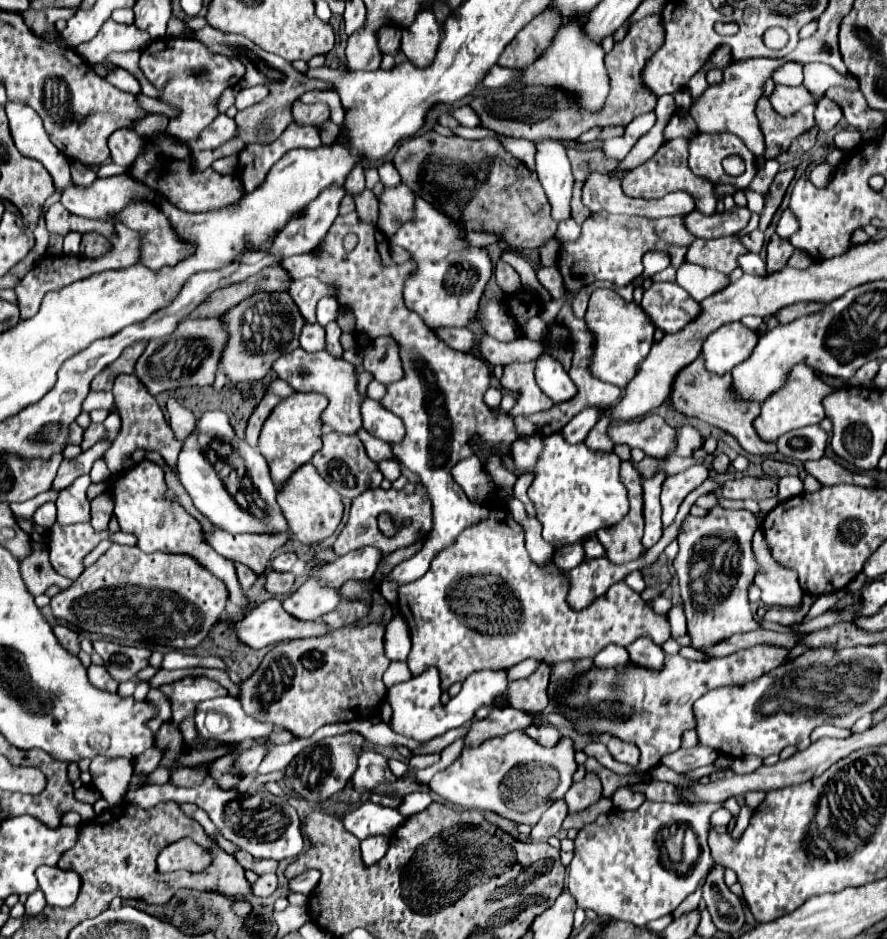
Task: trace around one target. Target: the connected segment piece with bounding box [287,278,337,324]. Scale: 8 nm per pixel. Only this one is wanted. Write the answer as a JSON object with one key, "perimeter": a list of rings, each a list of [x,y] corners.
{"perimeter":[[[303,278],[303,280],[295,280],[289,286],[289,296],[295,300],[297,308],[301,310],[301,316],[305,318],[307,324],[315,322],[315,304],[323,298],[323,296],[335,297],[335,288],[333,286],[325,286],[321,284],[317,278]]]}

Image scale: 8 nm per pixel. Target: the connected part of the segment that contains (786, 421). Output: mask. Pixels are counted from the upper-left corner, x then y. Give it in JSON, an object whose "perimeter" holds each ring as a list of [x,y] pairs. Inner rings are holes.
{"perimeter":[[[795,366],[787,384],[781,390],[777,390],[767,402],[763,402],[761,414],[755,420],[757,434],[767,442],[775,442],[779,436],[783,436],[789,430],[803,428],[803,426],[809,426],[809,424],[819,424],[825,418],[825,410],[823,410],[821,402],[823,402],[825,396],[833,394],[835,390],[837,388],[823,382],[811,368]]]}

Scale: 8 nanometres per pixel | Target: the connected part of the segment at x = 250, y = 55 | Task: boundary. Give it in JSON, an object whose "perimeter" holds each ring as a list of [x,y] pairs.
{"perimeter":[[[205,26],[205,28],[197,30],[193,34],[193,38],[197,38],[201,44],[209,46],[209,50],[213,50],[213,54],[225,54],[229,58],[237,58],[237,60],[245,62],[245,78],[239,82],[241,88],[249,88],[253,84],[267,84],[267,88],[269,88],[269,98],[265,98],[257,106],[251,106],[249,110],[237,112],[237,116],[235,116],[235,122],[239,124],[237,138],[231,138],[229,142],[225,142],[223,146],[219,146],[215,150],[205,150],[205,152],[193,154],[195,170],[209,168],[217,158],[235,156],[235,154],[239,154],[243,150],[243,146],[247,146],[251,142],[259,142],[259,144],[273,142],[293,122],[291,106],[303,92],[307,92],[309,88],[315,88],[315,90],[333,90],[335,88],[331,82],[305,78],[301,72],[293,70],[293,66],[289,66],[287,60],[283,60],[281,56],[275,56],[275,54],[269,54],[269,52],[261,50],[259,46],[255,46],[251,40],[247,40],[241,34],[225,34],[221,30]]]}

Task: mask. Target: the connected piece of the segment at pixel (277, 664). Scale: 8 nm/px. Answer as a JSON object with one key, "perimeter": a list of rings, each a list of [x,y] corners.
{"perimeter":[[[389,604],[383,618],[367,626],[355,624],[331,630],[321,638],[277,644],[265,654],[259,668],[239,684],[237,698],[241,700],[245,714],[259,722],[281,726],[299,738],[311,736],[329,722],[369,720],[379,708],[379,702],[383,704],[387,696],[387,688],[381,682],[381,676],[389,666],[383,636],[393,612],[395,604]]]}

